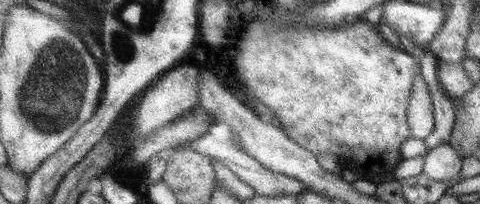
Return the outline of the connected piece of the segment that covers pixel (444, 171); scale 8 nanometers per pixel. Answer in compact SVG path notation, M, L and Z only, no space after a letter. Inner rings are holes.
M449 143L430 149L424 159L423 174L432 181L448 183L459 176L463 158Z

